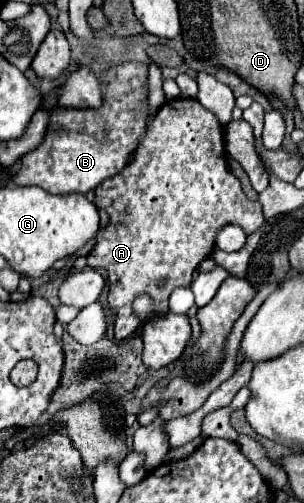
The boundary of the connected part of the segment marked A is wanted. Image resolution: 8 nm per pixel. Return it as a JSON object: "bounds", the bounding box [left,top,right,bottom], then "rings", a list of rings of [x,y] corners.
{"bounds":[88,99,264,341],"rings":[[[172,99],[166,101],[152,117],[140,145],[120,175],[110,177],[96,189],[96,205],[106,209],[110,223],[98,233],[96,245],[88,255],[90,267],[104,267],[108,271],[108,303],[116,313],[114,337],[118,341],[130,339],[140,325],[140,319],[132,313],[132,301],[138,293],[150,293],[158,315],[166,315],[168,297],[178,287],[190,287],[192,273],[198,265],[216,249],[216,235],[228,227],[238,225],[246,235],[256,231],[264,223],[262,203],[252,201],[242,191],[240,181],[228,169],[228,157],[224,149],[224,125],[196,99]]]}

